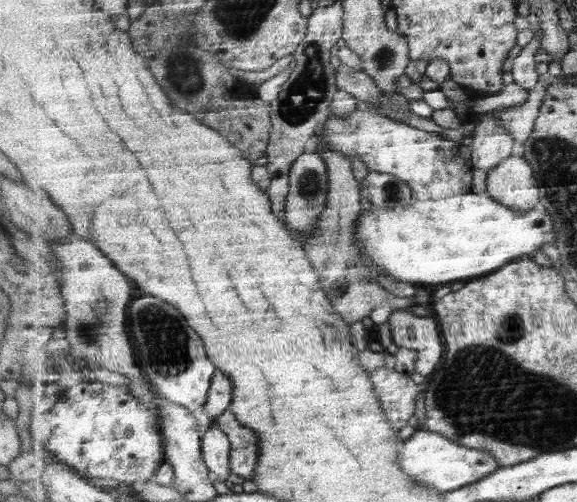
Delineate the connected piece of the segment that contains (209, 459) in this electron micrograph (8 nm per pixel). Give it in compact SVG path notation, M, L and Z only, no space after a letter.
M218 425L210 427L202 435L202 453L208 468L211 471L211 478L216 481L223 481L232 475L230 470L231 441L227 433L224 433Z

